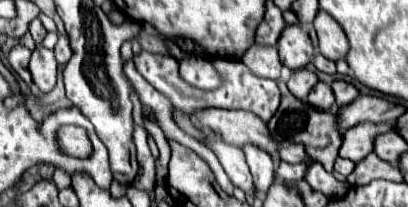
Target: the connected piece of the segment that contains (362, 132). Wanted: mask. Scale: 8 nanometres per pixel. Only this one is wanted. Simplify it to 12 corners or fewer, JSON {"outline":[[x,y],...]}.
{"outline":[[372,122],[344,132],[340,156],[352,162],[372,152],[374,136],[392,130]]}

